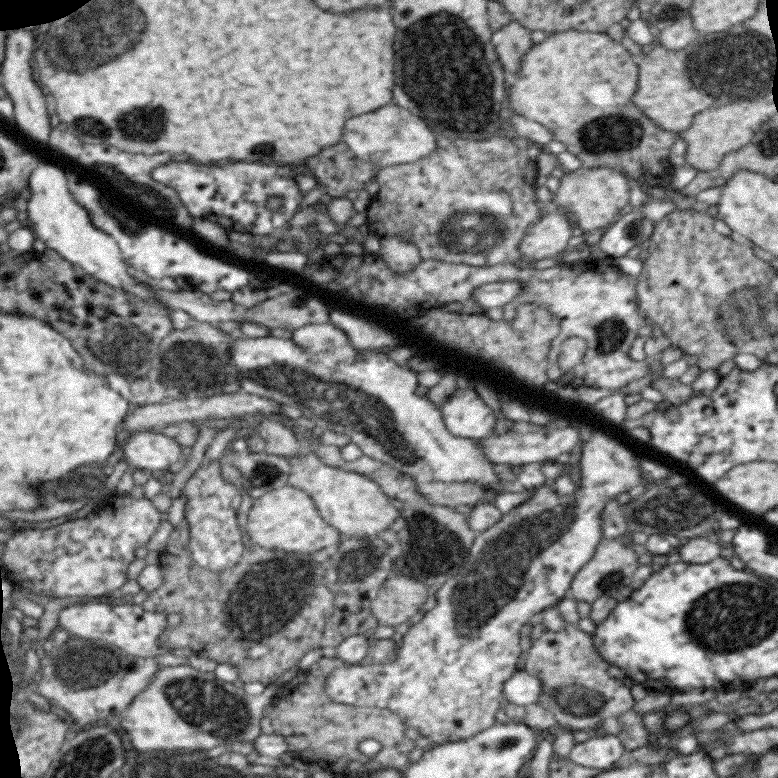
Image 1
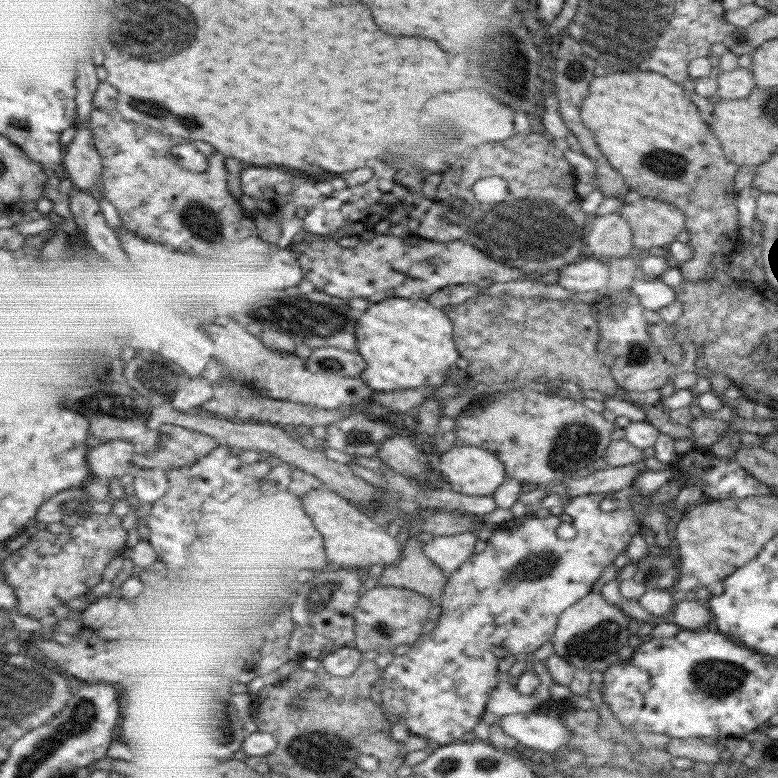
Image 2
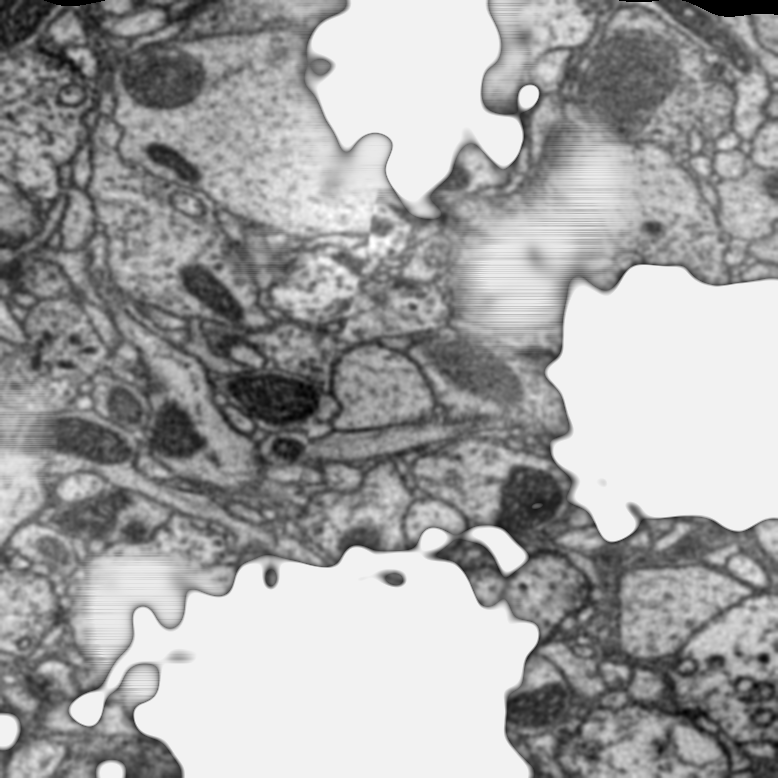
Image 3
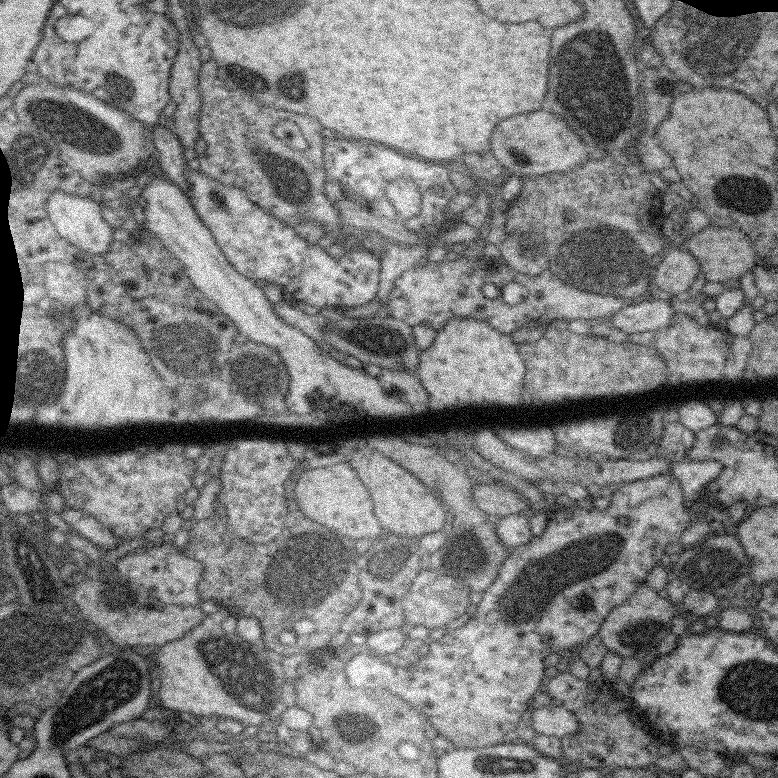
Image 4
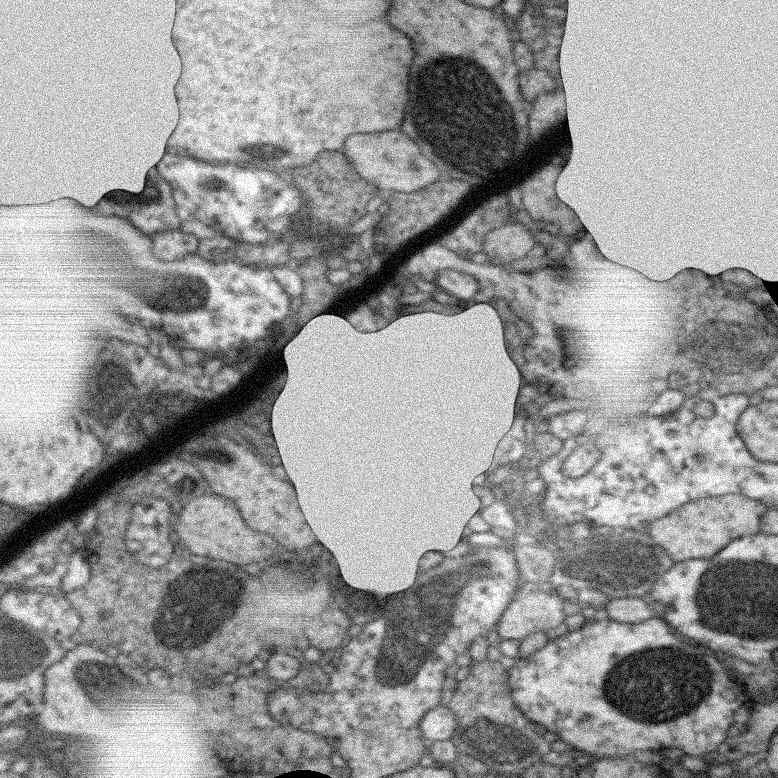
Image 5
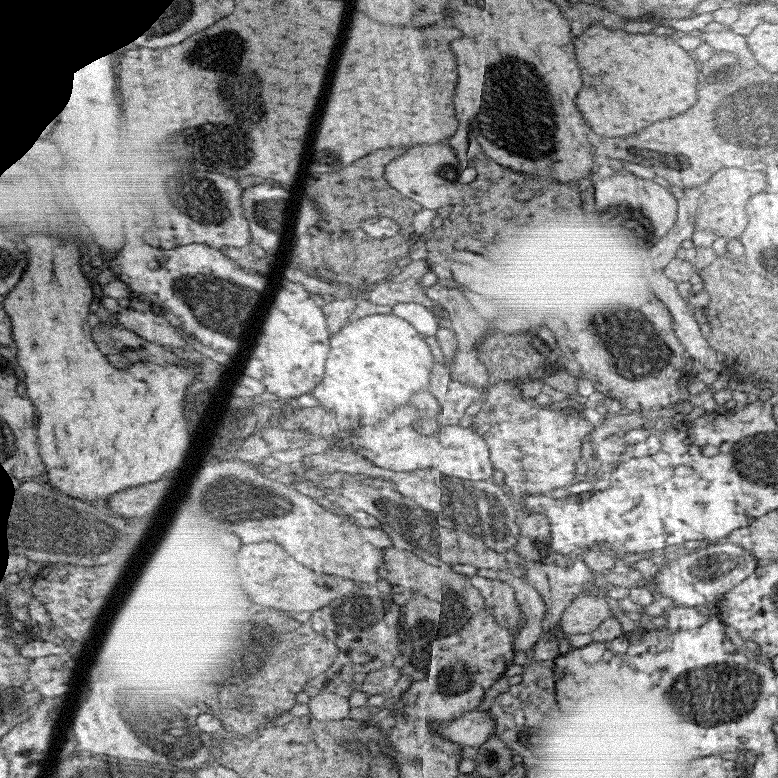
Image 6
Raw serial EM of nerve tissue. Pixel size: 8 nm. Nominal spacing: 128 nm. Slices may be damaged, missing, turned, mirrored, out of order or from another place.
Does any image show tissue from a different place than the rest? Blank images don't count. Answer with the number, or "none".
none

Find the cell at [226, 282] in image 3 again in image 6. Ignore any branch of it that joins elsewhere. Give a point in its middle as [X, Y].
[189, 206]

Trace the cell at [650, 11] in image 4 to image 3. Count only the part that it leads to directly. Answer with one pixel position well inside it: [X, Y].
[547, 74]

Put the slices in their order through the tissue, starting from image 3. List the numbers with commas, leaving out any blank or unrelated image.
3, 2, 4, 1, 5, 6

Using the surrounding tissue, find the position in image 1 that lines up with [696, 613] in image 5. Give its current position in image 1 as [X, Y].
[760, 544]

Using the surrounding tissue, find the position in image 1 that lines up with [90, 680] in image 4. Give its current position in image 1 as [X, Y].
[75, 750]

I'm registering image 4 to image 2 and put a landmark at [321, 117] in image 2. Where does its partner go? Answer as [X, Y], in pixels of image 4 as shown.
[428, 103]

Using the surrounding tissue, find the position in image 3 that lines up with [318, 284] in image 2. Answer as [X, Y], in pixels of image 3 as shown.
[280, 362]

